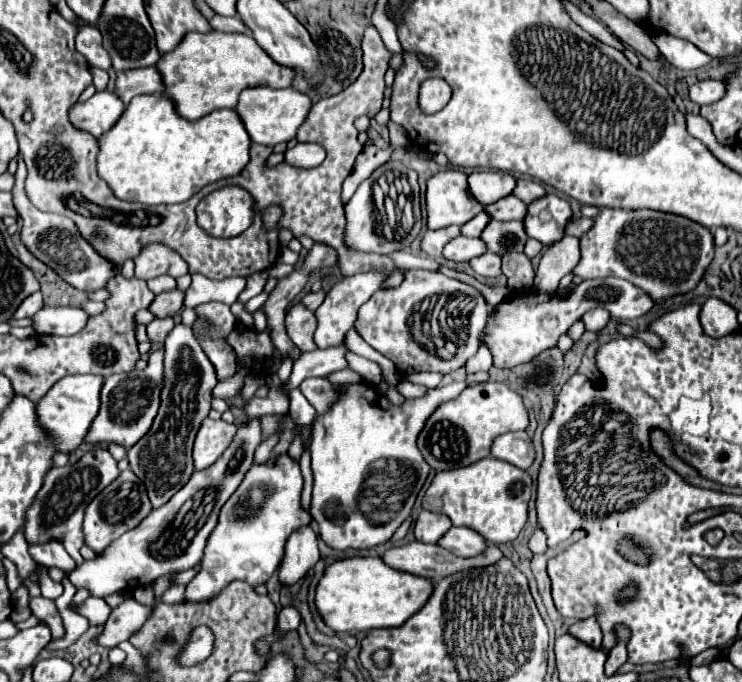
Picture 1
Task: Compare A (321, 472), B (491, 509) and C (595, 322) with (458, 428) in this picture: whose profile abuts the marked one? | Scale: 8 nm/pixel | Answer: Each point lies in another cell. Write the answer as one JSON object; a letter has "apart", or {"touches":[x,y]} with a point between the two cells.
{"A":{"touches":[430,415]},"B":{"touches":[464,466]},"C":"apart"}

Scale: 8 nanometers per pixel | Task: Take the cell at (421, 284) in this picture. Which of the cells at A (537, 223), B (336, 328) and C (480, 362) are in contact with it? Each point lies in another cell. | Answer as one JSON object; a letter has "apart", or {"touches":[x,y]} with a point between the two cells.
{"A":"apart","B":{"touches":[363,304]},"C":{"touches":[472,356]}}

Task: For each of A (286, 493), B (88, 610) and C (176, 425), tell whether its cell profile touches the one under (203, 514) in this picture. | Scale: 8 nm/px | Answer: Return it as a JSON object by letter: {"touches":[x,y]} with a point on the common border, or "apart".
{"A":{"touches":[219,512]},"B":{"touches":[96,596]},"C":{"touches":[174,493]}}

